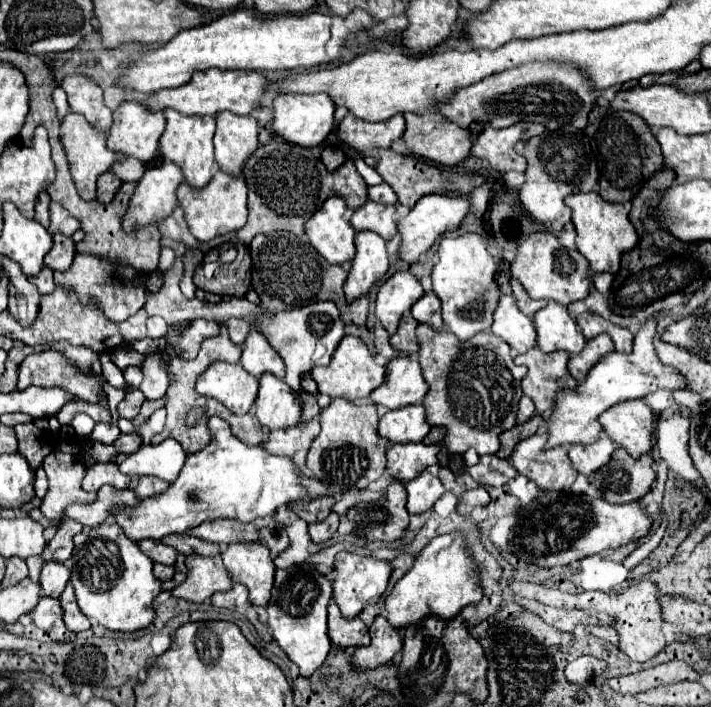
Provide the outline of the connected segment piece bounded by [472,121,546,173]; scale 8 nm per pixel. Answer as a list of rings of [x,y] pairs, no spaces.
[[[516,123],[506,129],[484,127],[472,145],[472,155],[486,159],[496,171],[526,171],[526,159],[514,151],[518,141],[528,141],[546,131],[540,123]]]

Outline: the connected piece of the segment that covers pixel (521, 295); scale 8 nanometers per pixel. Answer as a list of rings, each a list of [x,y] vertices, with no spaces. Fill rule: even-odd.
[[[512,279],[510,283],[512,283],[512,289],[514,289],[514,297],[518,299],[520,311],[524,311],[528,317],[532,317],[538,309],[542,309],[542,307],[548,305],[548,301],[534,301],[534,299],[524,291],[524,287],[520,287],[520,281]]]

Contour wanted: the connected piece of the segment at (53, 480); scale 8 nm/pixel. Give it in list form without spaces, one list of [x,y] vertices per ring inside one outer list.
[[[54,451],[44,459],[44,471],[48,475],[48,491],[40,505],[44,517],[52,523],[62,521],[64,511],[72,503],[94,503],[96,493],[86,493],[82,489],[84,479],[84,463],[70,453]]]

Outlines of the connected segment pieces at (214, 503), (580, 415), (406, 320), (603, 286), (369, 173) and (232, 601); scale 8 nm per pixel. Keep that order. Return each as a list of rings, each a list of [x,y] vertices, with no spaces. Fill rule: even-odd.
[[[212,417],[208,421],[208,429],[212,437],[210,443],[200,453],[186,457],[178,479],[166,493],[144,499],[136,507],[114,511],[114,517],[128,539],[140,541],[152,537],[158,541],[170,533],[186,533],[200,523],[214,519],[256,521],[274,515],[282,505],[308,497],[308,491],[302,485],[304,475],[290,457],[278,457],[264,451],[264,447],[242,443],[232,435],[228,423],[222,419]]]
[[[650,317],[642,329],[638,331],[638,335],[634,337],[634,351],[630,355],[626,353],[618,353],[612,351],[608,355],[604,355],[604,359],[600,359],[590,373],[586,375],[584,383],[578,385],[576,391],[560,391],[556,397],[556,407],[552,411],[550,417],[550,437],[546,447],[556,447],[556,445],[564,445],[564,443],[592,443],[602,435],[602,427],[598,417],[610,409],[612,405],[620,403],[620,401],[628,401],[628,399],[642,399],[650,393],[654,393],[656,389],[668,389],[668,391],[676,391],[676,389],[686,389],[688,383],[684,379],[684,375],[680,375],[680,371],[676,371],[670,365],[664,365],[656,351],[654,351],[654,335],[656,335],[656,317]]]
[[[404,313],[396,335],[390,337],[392,347],[402,349],[402,351],[406,351],[410,355],[416,355],[420,351],[420,347],[416,343],[416,327],[418,327],[418,321],[410,313]]]
[[[596,273],[596,275],[592,275],[592,283],[600,293],[608,293],[608,289],[612,285],[612,279],[614,279],[612,273]]]
[[[360,157],[354,159],[354,165],[356,165],[358,173],[364,177],[364,181],[366,181],[368,185],[378,185],[378,183],[382,183],[382,177],[380,177],[372,167],[368,167]]]
[[[234,583],[234,587],[230,591],[220,591],[212,597],[212,605],[216,607],[226,607],[226,609],[232,609],[232,611],[238,611],[240,615],[244,615],[258,631],[258,635],[268,643],[272,639],[272,635],[268,633],[268,627],[264,623],[258,621],[258,615],[254,611],[254,605],[250,603],[248,599],[248,589],[240,583]]]

